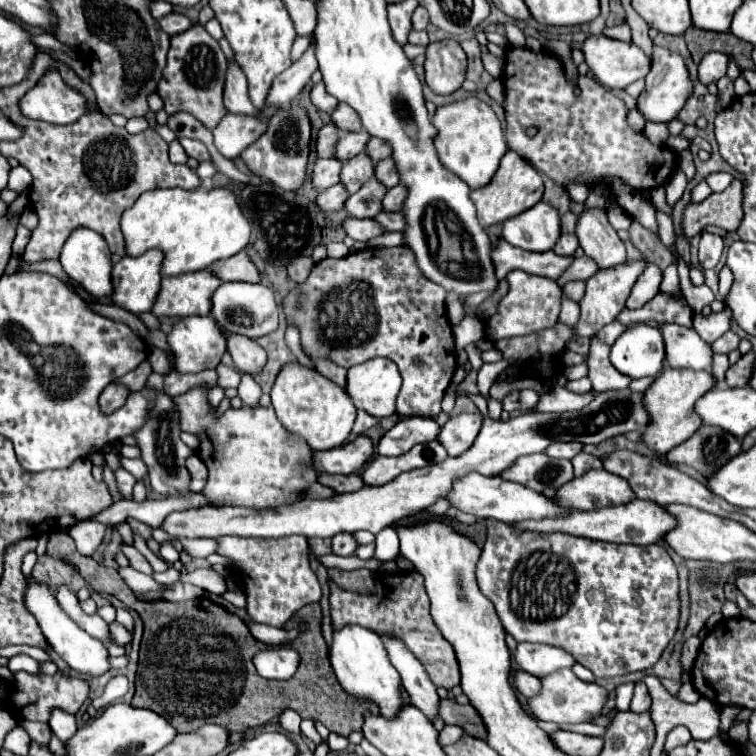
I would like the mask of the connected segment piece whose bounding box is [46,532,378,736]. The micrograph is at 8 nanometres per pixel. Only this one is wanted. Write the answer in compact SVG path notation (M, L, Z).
M54 532L48 540L48 550L50 556L54 558L62 558L72 562L80 574L90 582L90 586L96 592L104 592L110 596L116 596L118 600L122 600L128 608L136 610L144 622L144 636L142 636L142 644L140 644L140 662L138 662L138 674L136 674L136 694L132 700L134 708L146 708L152 710L156 714L160 714L162 718L166 718L178 732L194 732L204 724L218 724L218 726L226 726L226 730L230 730L230 734L236 732L246 732L248 728L254 726L262 726L266 722L270 722L272 718L280 716L286 708L296 710L302 718L308 720L320 720L330 732L348 736L352 730L360 730L362 728L362 718L358 718L358 714L362 716L364 710L376 710L378 706L374 702L366 702L362 698L354 698L352 694L346 694L346 690L342 690L342 686L338 686L338 680L334 676L334 670L328 662L326 656L326 642L320 630L322 620L312 620L312 604L300 608L294 616L300 616L306 624L310 624L310 630L300 634L294 642L294 648L300 652L302 662L298 666L298 672L294 678L290 680L266 680L262 676L258 676L254 664L252 664L252 656L264 648L262 642L258 642L250 630L246 628L246 624L230 614L228 610L224 610L222 606L200 598L200 600L188 600L188 602L166 602L166 600L156 600L156 602L140 602L138 598L134 598L132 590L126 586L126 582L122 582L120 574L114 568L104 568L100 566L94 558L90 556L82 556L74 544L74 540L68 534L60 534Z

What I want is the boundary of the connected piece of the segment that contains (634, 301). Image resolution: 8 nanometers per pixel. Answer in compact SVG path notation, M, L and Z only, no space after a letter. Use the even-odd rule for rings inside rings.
M648 264L644 268L644 272L640 274L640 278L636 280L636 284L626 300L626 308L630 308L630 310L642 308L650 298L654 298L658 294L660 282L662 282L662 272L656 266Z

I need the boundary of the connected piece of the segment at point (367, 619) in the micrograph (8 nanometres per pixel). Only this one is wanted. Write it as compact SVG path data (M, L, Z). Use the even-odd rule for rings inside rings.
M376 572L376 594L368 596L340 590L334 582L330 582L330 608L334 630L346 624L360 624L376 634L392 634L396 638L402 638L402 642L422 662L434 684L446 690L460 684L460 670L454 656L454 648L432 622L430 600L424 590L424 578L418 572L400 572L394 576Z

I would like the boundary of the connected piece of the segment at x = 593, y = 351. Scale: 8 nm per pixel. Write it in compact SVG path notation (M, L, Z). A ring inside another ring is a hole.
M598 338L592 340L590 344L590 358L588 358L588 366L590 366L590 382L594 392L604 392L604 390L622 390L628 388L628 384L632 382L630 376L620 374L608 360L610 354L610 346L606 346L604 342L600 342Z

